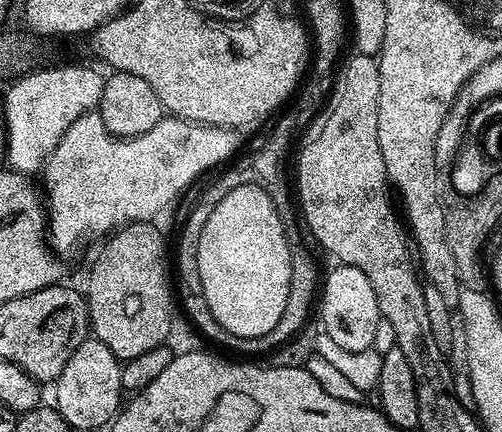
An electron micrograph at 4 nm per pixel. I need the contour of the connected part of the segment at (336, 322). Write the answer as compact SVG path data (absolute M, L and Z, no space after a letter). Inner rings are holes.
M340 264L325 280L323 277L322 299L318 304L318 312L319 308L320 316L324 319L323 331L327 332L330 338L334 338L334 342L338 342L342 350L357 352L373 347L375 332L382 317L378 310L378 298L374 298L374 286L370 286L370 278L366 278L362 270L349 264Z

